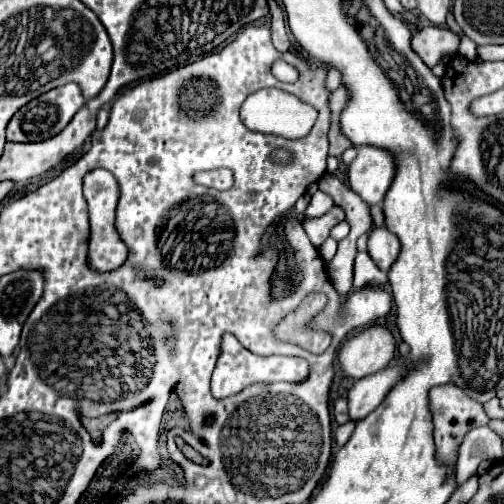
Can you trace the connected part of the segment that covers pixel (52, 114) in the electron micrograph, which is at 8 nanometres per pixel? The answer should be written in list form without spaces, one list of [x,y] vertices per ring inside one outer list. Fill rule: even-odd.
[[[66,83],[62,87],[56,87],[36,99],[32,99],[28,105],[24,105],[14,119],[8,123],[8,141],[16,141],[16,143],[36,143],[36,141],[46,141],[54,135],[58,135],[68,123],[70,119],[76,115],[76,111],[86,103],[86,99],[82,97],[80,87],[76,87],[74,83]]]

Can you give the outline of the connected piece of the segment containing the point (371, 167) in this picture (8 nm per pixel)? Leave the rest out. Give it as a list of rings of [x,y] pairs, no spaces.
[[[360,147],[356,159],[348,167],[350,187],[368,203],[382,203],[394,175],[392,157],[374,147]]]

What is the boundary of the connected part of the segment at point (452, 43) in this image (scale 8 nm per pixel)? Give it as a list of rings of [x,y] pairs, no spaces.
[[[436,25],[418,29],[412,37],[414,51],[424,59],[428,67],[434,67],[444,53],[458,51],[458,45],[460,45],[458,35],[454,35],[446,27],[436,27]]]

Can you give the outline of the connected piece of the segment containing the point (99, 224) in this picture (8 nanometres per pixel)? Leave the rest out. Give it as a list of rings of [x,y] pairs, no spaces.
[[[94,169],[94,171],[86,173],[84,175],[84,197],[86,197],[88,209],[90,209],[88,261],[98,271],[112,271],[126,261],[126,247],[124,247],[124,243],[120,243],[120,237],[116,235],[116,227],[114,227],[114,213],[116,213],[116,205],[118,205],[118,197],[120,197],[120,189],[118,189],[114,175],[106,169]]]

